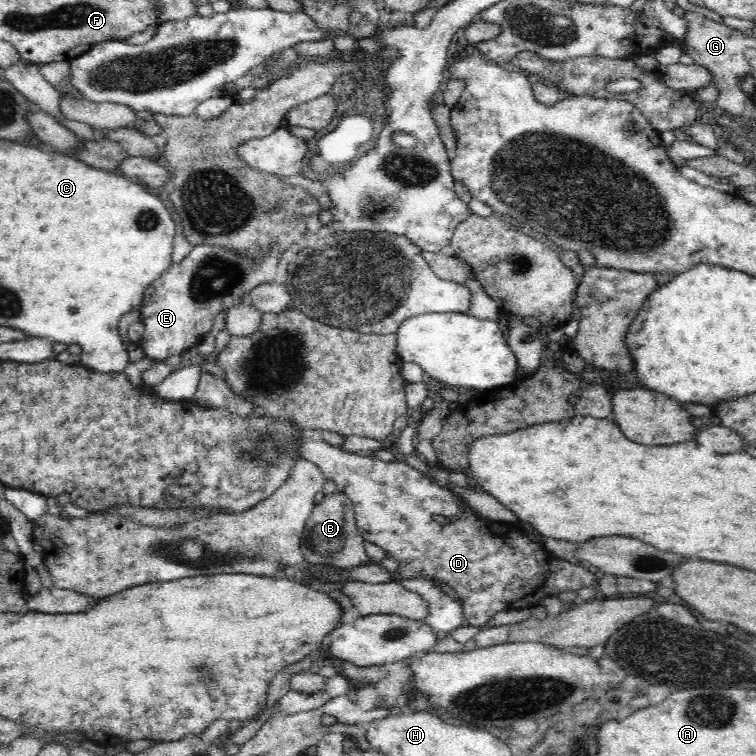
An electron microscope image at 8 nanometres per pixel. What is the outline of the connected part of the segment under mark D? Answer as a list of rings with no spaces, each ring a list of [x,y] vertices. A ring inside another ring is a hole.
[[[301,434],[296,439],[298,439],[298,448],[296,448],[296,451],[298,451],[298,458],[306,459],[316,464],[318,468],[321,468],[325,478],[328,480],[334,480],[339,492],[345,494],[354,503],[358,531],[360,531],[360,535],[362,535],[364,540],[378,544],[380,548],[384,548],[384,550],[388,552],[389,556],[394,556],[394,558],[400,562],[399,570],[396,571],[397,578],[410,578],[410,576],[414,576],[416,572],[423,572],[423,574],[425,574],[425,576],[430,580],[433,580],[434,583],[440,582],[440,580],[446,582],[450,588],[455,590],[458,598],[463,604],[463,616],[465,617],[466,624],[482,626],[482,624],[486,624],[486,622],[488,622],[496,612],[513,608],[523,609],[525,607],[536,606],[536,604],[541,604],[547,596],[557,596],[557,594],[562,592],[562,590],[575,591],[578,590],[578,588],[584,588],[584,586],[592,586],[594,580],[596,580],[594,574],[590,573],[588,569],[586,569],[586,566],[583,566],[582,564],[572,564],[565,559],[560,559],[554,554],[549,553],[544,548],[544,545],[540,543],[540,540],[536,539],[532,534],[526,534],[513,523],[490,521],[478,517],[478,515],[460,515],[458,502],[454,499],[454,496],[450,491],[448,491],[448,489],[444,489],[444,487],[432,483],[428,478],[426,478],[426,476],[423,476],[419,471],[416,471],[416,469],[412,468],[412,466],[406,464],[402,460],[398,459],[393,462],[386,462],[378,460],[374,456],[368,457],[367,454],[348,453],[340,447],[326,443],[326,441],[306,439],[302,437]],[[444,516],[449,516],[453,521],[447,525],[442,524],[439,518]]]

